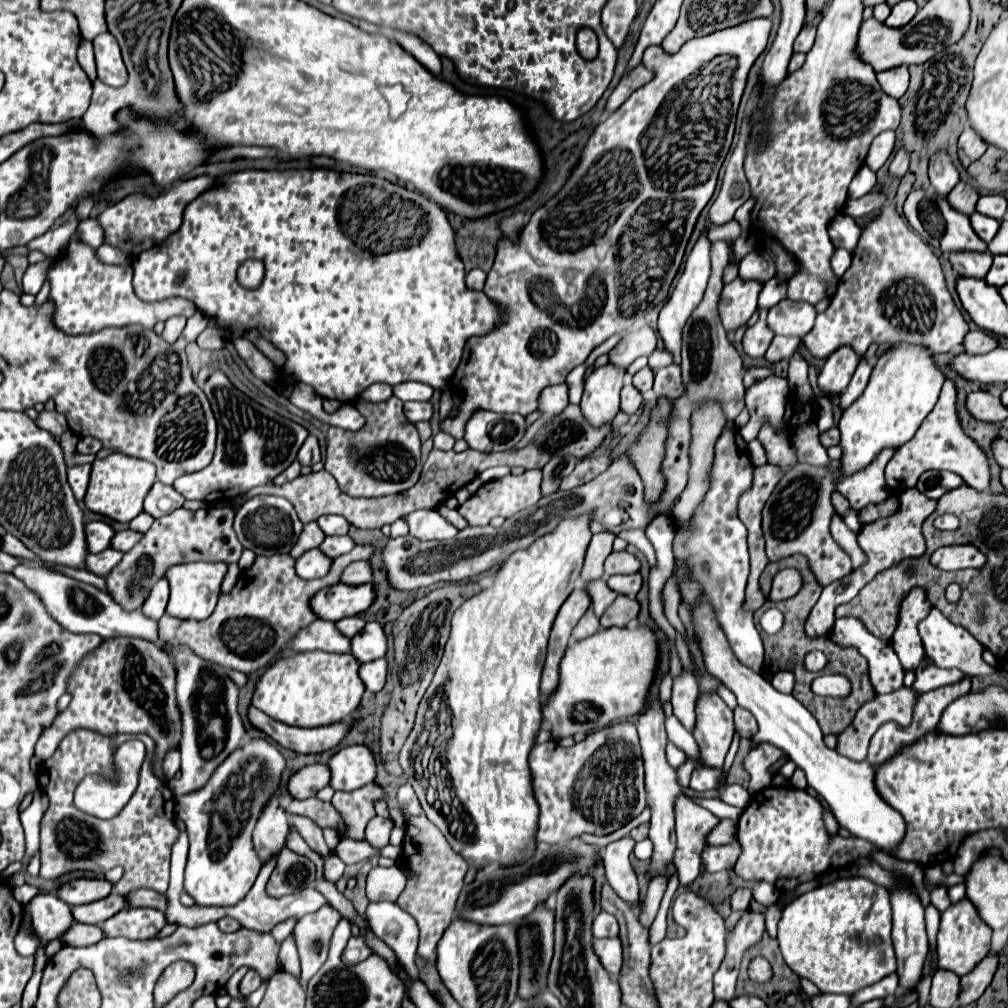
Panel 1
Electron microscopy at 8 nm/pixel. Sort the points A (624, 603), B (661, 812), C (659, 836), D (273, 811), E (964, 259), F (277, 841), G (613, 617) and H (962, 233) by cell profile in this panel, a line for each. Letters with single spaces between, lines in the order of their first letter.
A G
B C
D F
E
H

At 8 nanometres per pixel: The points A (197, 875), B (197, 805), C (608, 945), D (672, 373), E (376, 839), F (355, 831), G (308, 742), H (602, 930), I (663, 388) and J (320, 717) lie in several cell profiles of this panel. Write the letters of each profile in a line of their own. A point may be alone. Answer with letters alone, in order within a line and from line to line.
A B
C
D I
E
F
G
H
J

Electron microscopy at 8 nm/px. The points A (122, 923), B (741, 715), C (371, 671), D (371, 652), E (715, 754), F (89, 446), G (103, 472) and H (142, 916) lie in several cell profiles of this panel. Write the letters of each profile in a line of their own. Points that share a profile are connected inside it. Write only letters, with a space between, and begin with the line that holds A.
A H
B
C
D
E
F
G

